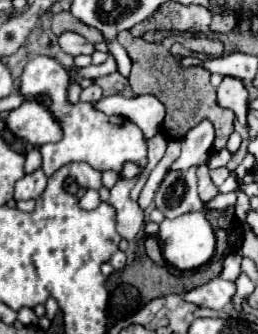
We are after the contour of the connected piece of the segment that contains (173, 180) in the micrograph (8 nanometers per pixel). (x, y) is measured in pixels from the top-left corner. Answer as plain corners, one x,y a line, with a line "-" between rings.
195,167
187,171
169,171
155,193
155,205
165,217
179,217
189,211
199,211

